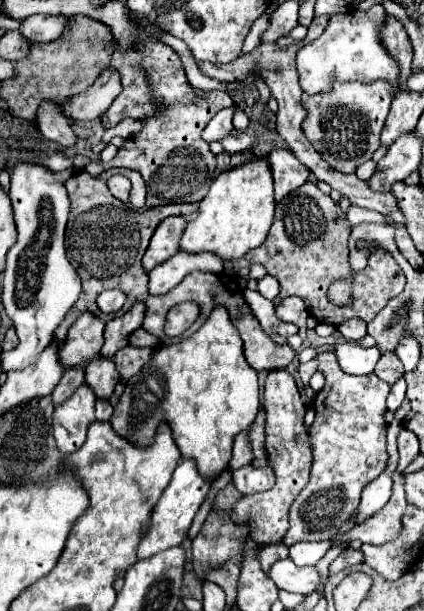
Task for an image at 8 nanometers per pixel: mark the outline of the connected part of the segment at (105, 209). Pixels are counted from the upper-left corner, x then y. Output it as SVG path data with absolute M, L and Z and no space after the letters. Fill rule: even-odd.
M114 168L102 172L100 176L94 178L86 170L80 170L66 182L68 196L72 202L68 228L66 228L66 252L68 252L68 260L72 262L72 266L78 270L78 274L82 278L82 294L76 300L76 306L72 306L72 310L68 310L68 314L64 316L64 322L56 328L54 336L60 342L64 342L68 328L74 324L78 314L82 314L86 310L98 312L96 316L102 318L104 322L108 322L115 318L114 316L125 314L136 300L146 300L148 298L148 272L144 272L144 268L142 268L142 256L148 248L148 242L150 242L156 226L168 216L186 216L196 210L196 204L156 206L156 208L148 208L142 212L132 210L130 206L116 200L106 186L106 180L118 172L130 172L130 176L132 176L132 172L137 171ZM108 288L120 288L126 294L124 306L116 313L102 313L96 306L96 298Z

